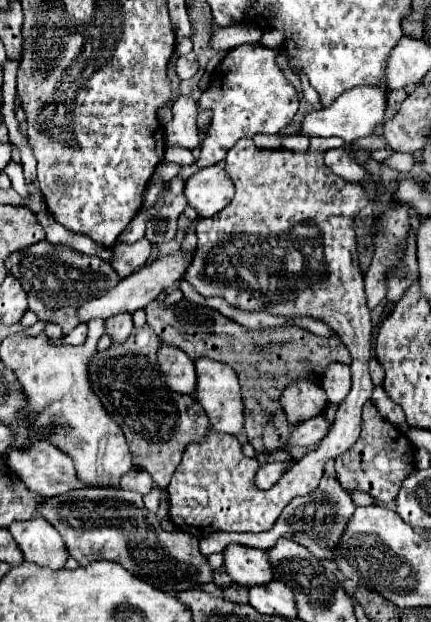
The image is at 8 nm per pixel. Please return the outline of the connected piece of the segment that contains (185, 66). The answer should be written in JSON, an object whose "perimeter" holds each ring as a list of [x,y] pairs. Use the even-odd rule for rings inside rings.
{"perimeter":[[[195,53],[181,55],[181,57],[177,58],[177,63],[175,63],[177,75],[181,79],[191,79],[195,75],[195,71],[198,70],[198,67],[198,57],[195,57]]]}

